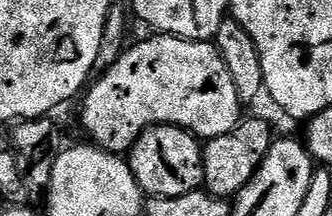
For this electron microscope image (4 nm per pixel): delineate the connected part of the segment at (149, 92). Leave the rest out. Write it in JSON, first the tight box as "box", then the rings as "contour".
{"box":[82,37,241,156],"contour":[[[151,37],[155,38],[147,38],[136,46],[128,45],[120,58],[86,87],[82,95],[83,126],[91,137],[88,139],[101,150],[123,156],[130,151],[143,130],[156,124],[180,126],[200,140],[231,133],[241,121],[241,103],[237,84],[233,84],[233,76],[229,76],[229,68],[225,68],[225,60],[217,47],[211,42],[190,42],[188,38]]]}

